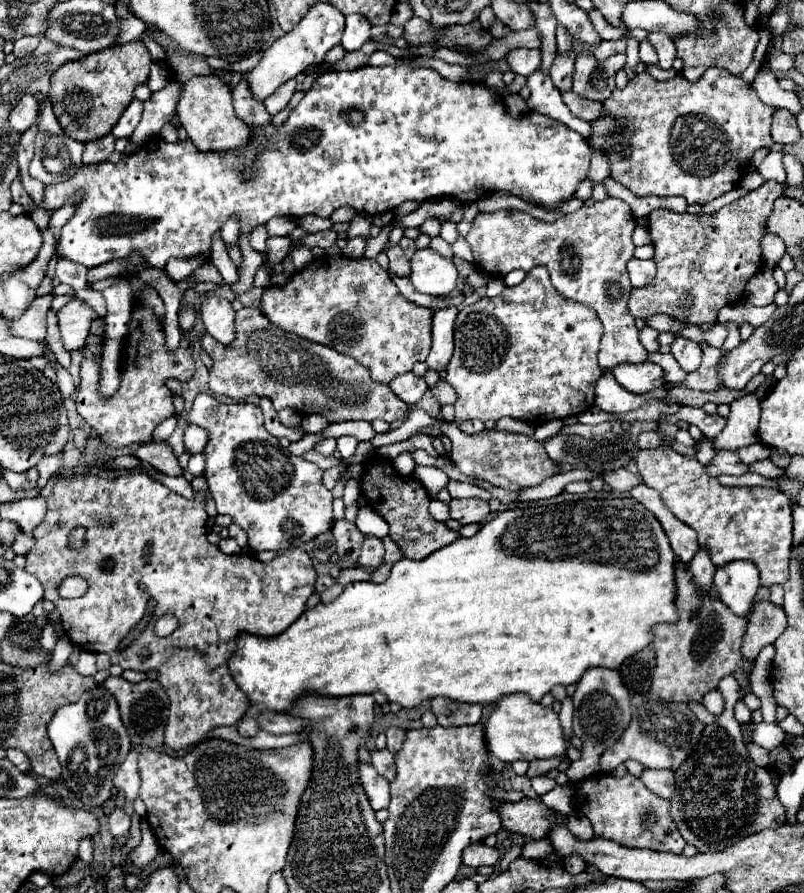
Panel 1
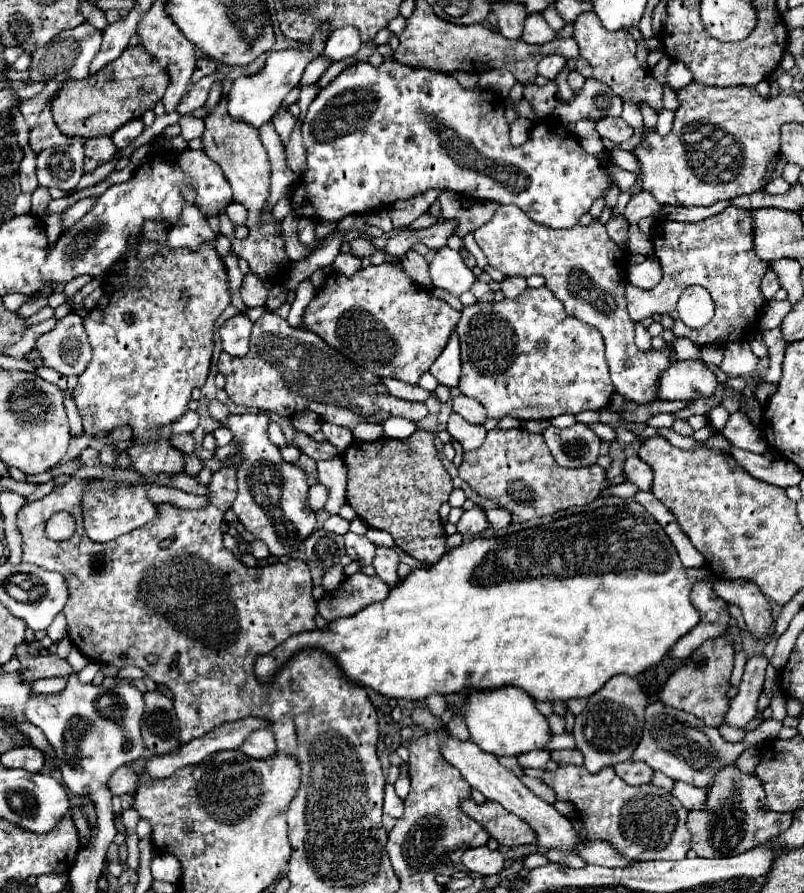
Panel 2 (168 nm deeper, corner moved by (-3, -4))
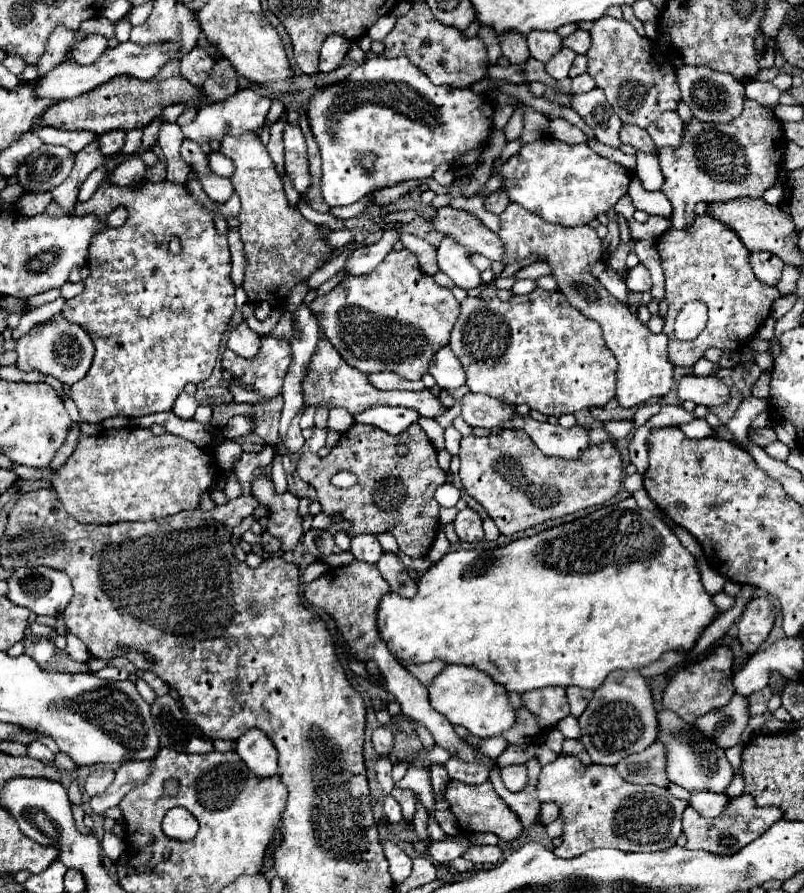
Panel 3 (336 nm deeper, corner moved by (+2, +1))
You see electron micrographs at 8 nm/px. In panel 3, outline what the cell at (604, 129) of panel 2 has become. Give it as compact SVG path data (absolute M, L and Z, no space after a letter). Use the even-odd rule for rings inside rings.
M624 123L624 125L620 127L620 141L622 141L622 143L630 143L634 149L640 149L640 151L652 151L652 153L658 151L656 145L652 143L650 135L646 133L646 129L640 129L640 127L636 127L636 125Z

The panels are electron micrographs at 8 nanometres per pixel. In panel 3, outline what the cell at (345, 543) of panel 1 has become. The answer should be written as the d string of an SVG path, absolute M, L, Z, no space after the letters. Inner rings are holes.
M352 535L350 537L350 553L358 561L376 563L382 555L382 547L374 535Z

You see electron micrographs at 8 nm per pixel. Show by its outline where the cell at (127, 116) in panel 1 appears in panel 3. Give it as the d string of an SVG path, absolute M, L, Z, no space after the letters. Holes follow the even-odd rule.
M116 129L116 131L110 131L110 133L104 133L100 135L100 141L102 141L102 153L104 155L114 155L118 151L122 151L124 147L124 131L122 129Z

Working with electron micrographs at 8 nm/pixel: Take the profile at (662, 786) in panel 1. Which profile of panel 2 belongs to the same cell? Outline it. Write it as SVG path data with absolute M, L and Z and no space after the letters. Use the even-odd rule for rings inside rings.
M675 782L673 794L683 802L687 810L703 810L707 802L707 792L703 788L695 788L685 782Z

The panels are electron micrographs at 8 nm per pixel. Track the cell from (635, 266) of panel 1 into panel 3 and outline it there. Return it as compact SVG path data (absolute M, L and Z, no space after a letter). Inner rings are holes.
M638 263L636 267L632 267L632 269L628 271L626 287L628 287L630 291L650 291L650 287L652 287L650 273L648 273L648 269L646 269L642 263Z

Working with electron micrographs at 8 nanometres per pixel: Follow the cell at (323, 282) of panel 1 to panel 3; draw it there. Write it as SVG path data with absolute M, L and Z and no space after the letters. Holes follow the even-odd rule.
M402 249L390 251L374 271L342 279L330 293L316 297L310 309L326 339L348 365L362 373L394 371L416 381L428 371L430 357L448 345L460 303L450 289L436 285L420 271L408 249Z

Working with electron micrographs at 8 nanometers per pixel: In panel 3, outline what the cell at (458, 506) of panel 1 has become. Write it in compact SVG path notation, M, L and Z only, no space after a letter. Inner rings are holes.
M466 507L466 509L462 509L458 515L456 515L456 519L454 519L454 529L456 529L456 533L458 533L458 537L462 539L462 541L478 541L478 539L482 539L484 537L484 531L482 531L482 519L480 519L480 515L474 511L474 509L470 509L470 507Z

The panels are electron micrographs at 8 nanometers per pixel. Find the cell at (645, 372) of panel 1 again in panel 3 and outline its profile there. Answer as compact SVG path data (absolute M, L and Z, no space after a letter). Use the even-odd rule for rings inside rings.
M714 373L710 375L684 375L678 381L678 397L682 401L692 401L696 405L722 405L730 399L730 387L722 383L722 379Z

